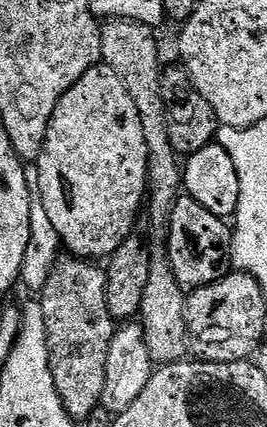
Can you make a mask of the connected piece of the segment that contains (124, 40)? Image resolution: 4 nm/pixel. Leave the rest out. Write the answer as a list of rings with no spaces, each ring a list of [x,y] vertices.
[[[115,18],[101,26],[100,61],[110,66],[118,74],[119,80],[131,92],[135,108],[139,108],[139,120],[143,120],[143,136],[147,140],[149,153],[149,189],[147,191],[147,214],[153,221],[151,233],[151,276],[147,276],[147,289],[143,291],[143,304],[139,324],[145,333],[147,348],[154,363],[168,364],[179,362],[186,357],[189,333],[185,323],[186,291],[175,280],[175,272],[167,257],[167,227],[169,217],[178,198],[183,194],[183,162],[171,148],[171,136],[167,136],[167,116],[165,101],[161,91],[163,61],[161,50],[157,47],[154,27],[144,26],[142,22],[132,22],[126,18]]]

